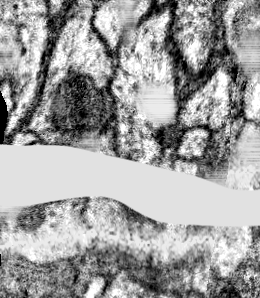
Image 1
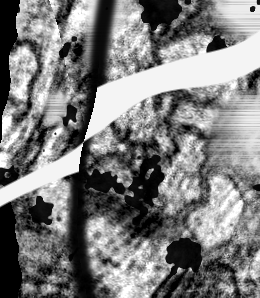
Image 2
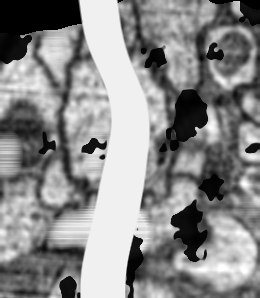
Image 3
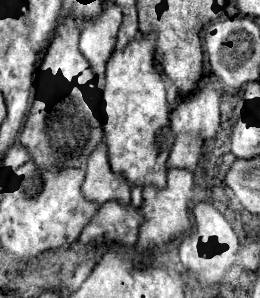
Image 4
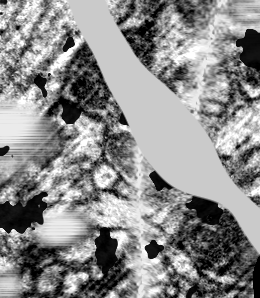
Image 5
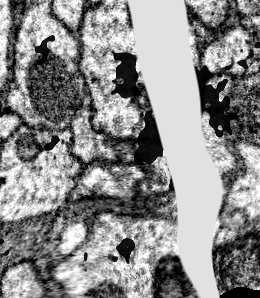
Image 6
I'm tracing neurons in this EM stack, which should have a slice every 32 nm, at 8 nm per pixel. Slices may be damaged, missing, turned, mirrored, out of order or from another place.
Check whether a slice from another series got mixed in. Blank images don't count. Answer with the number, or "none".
5

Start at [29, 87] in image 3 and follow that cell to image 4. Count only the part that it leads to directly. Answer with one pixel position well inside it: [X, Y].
[64, 129]

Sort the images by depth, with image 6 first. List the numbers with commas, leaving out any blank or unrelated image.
6, 1, 4, 3, 2

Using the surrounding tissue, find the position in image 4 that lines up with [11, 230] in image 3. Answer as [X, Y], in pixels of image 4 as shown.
[44, 224]

